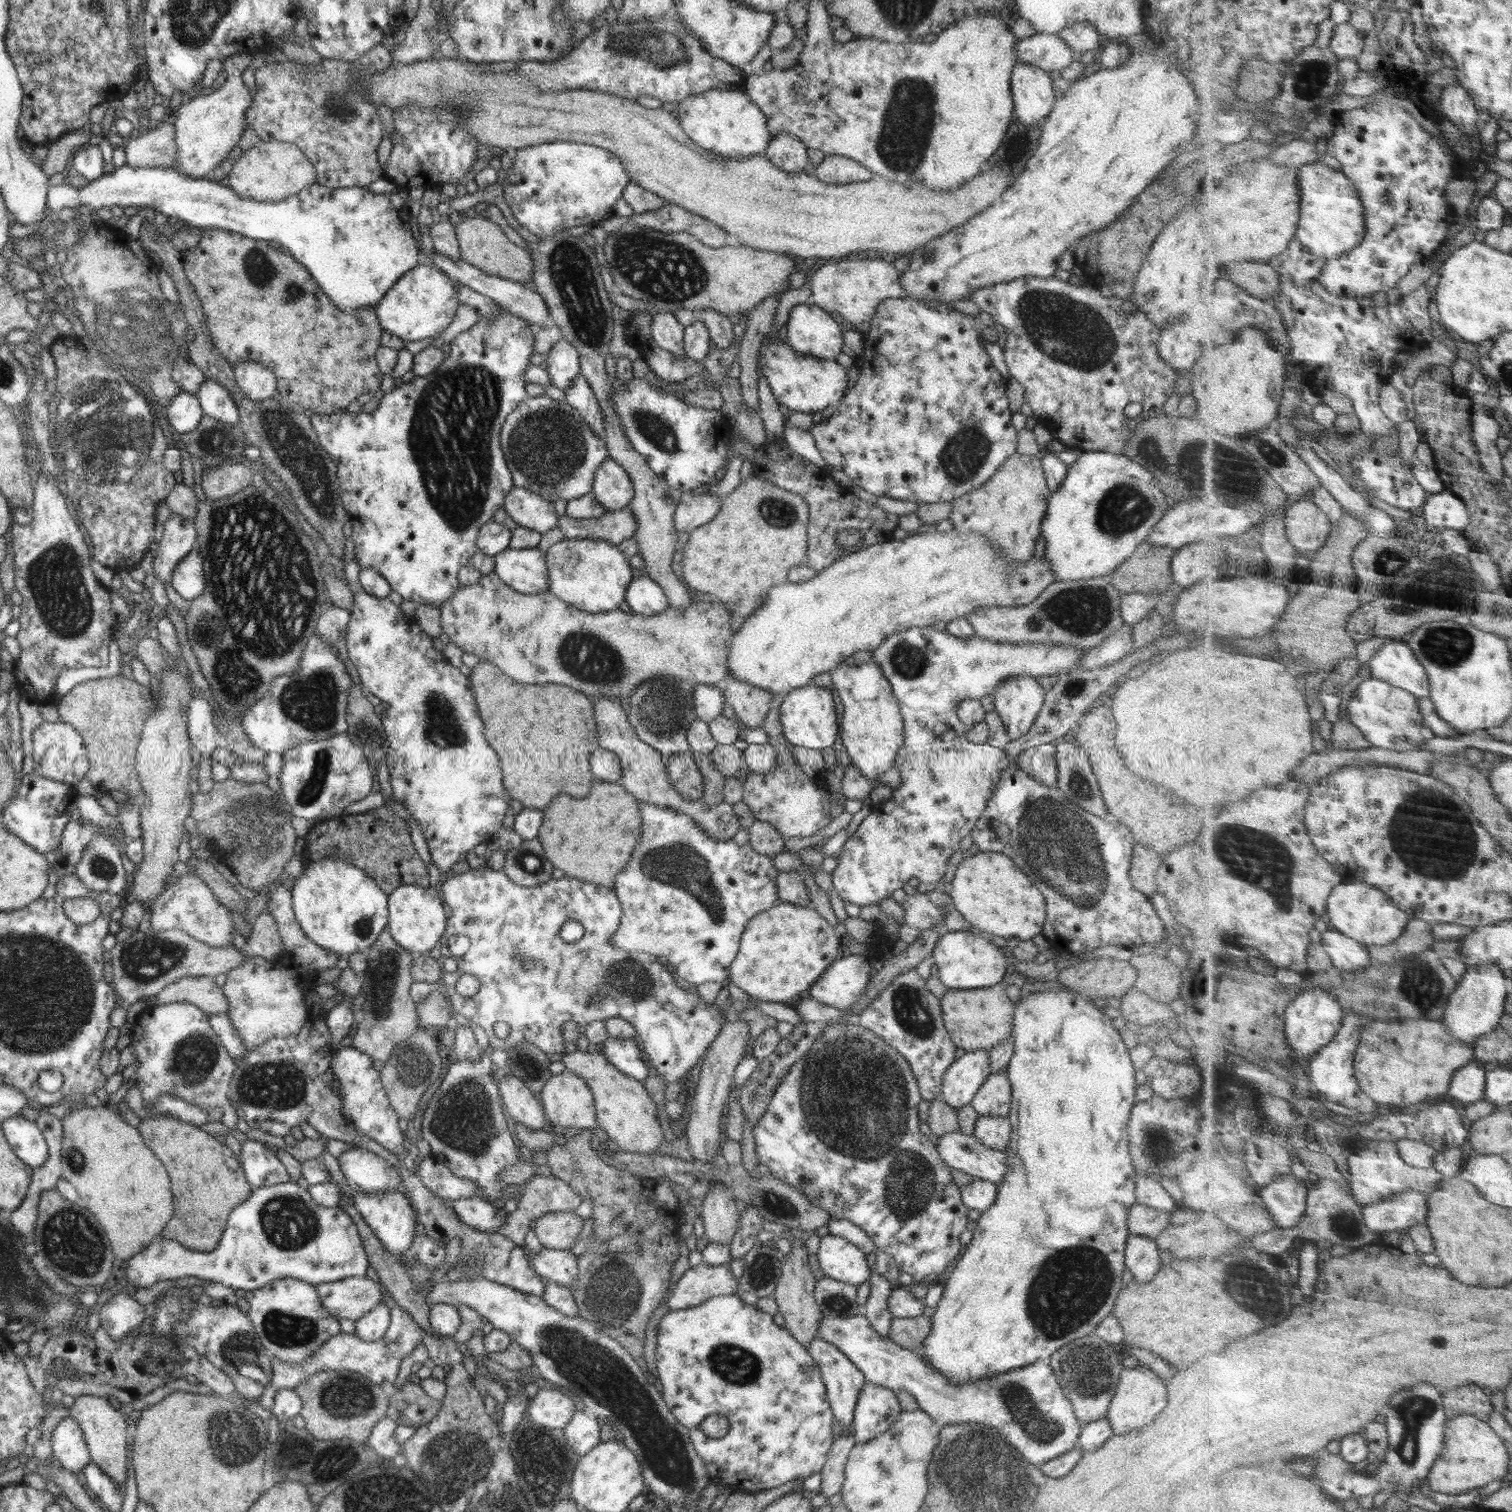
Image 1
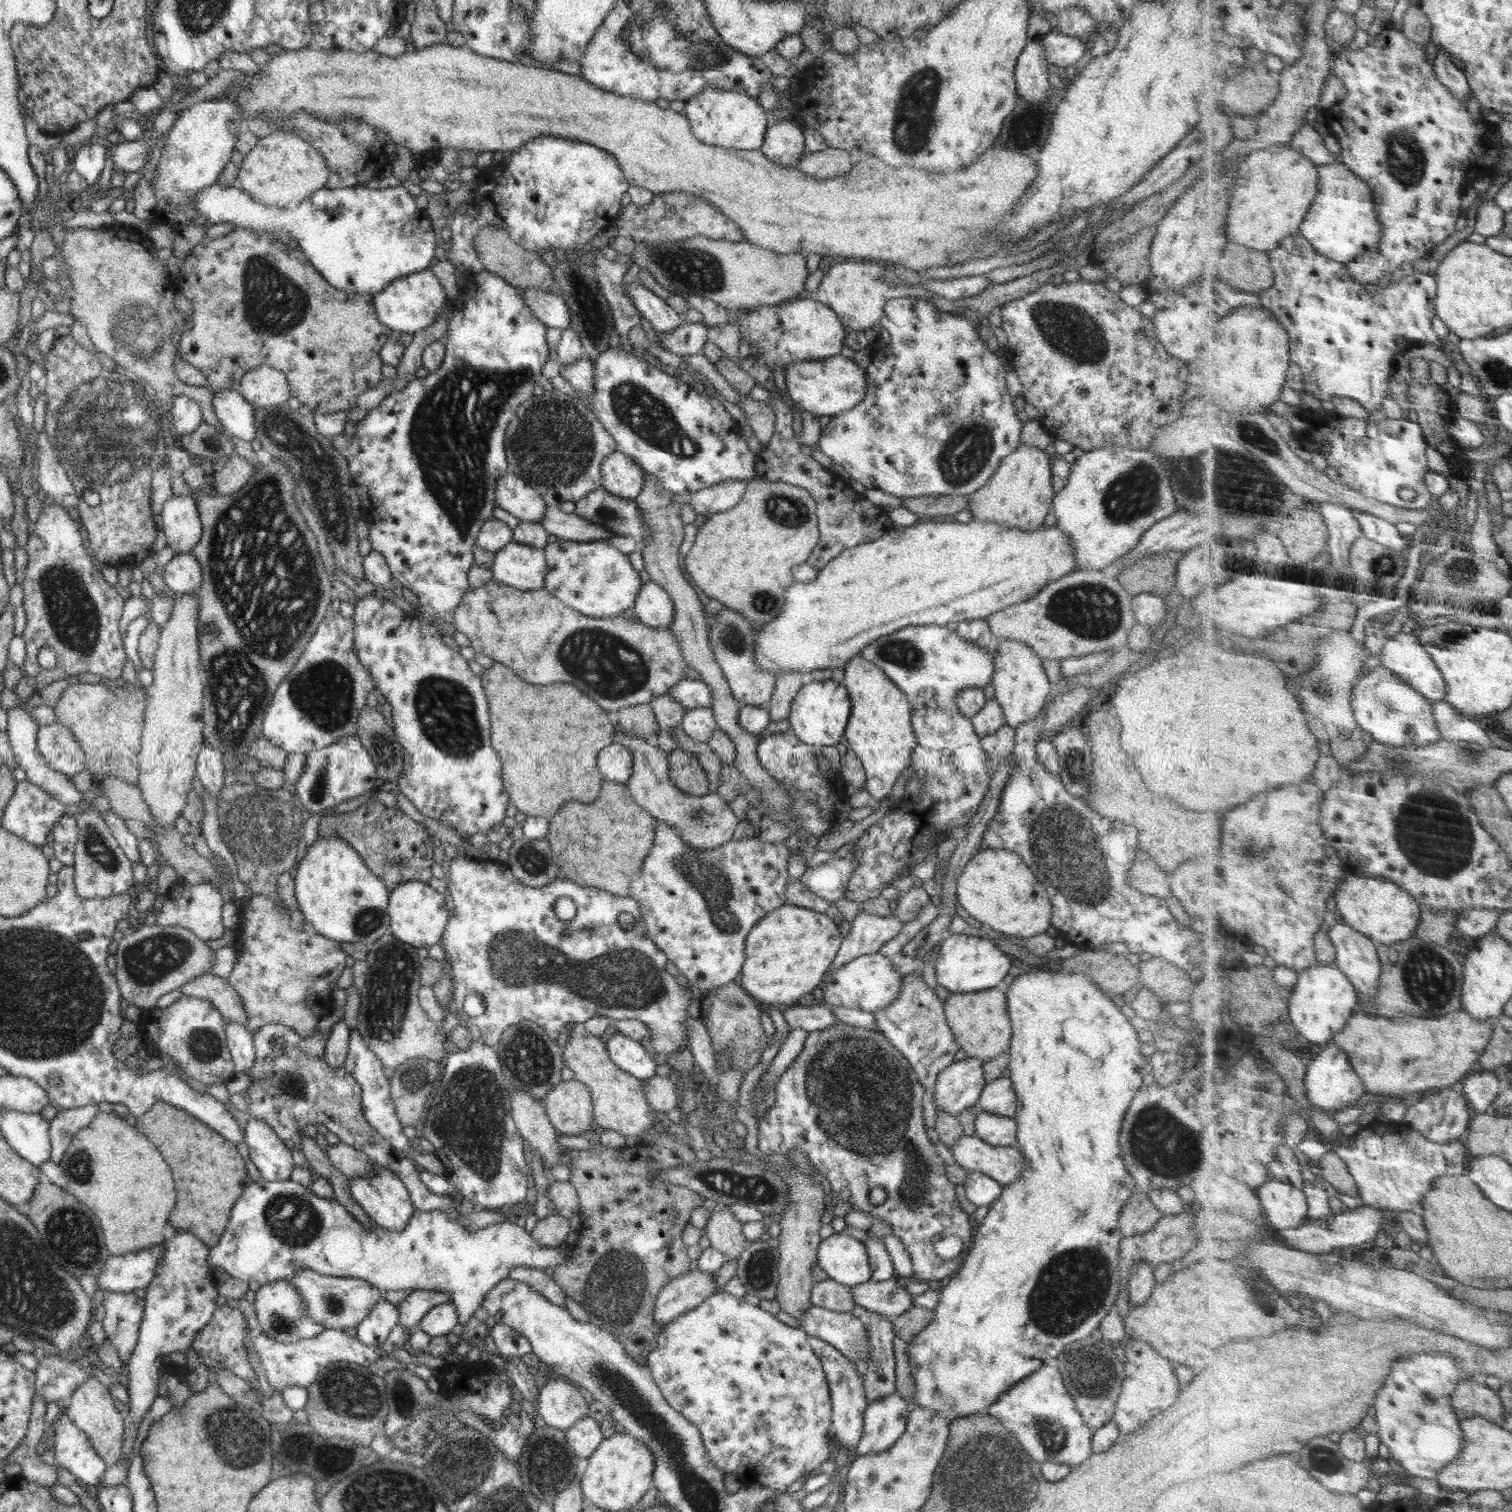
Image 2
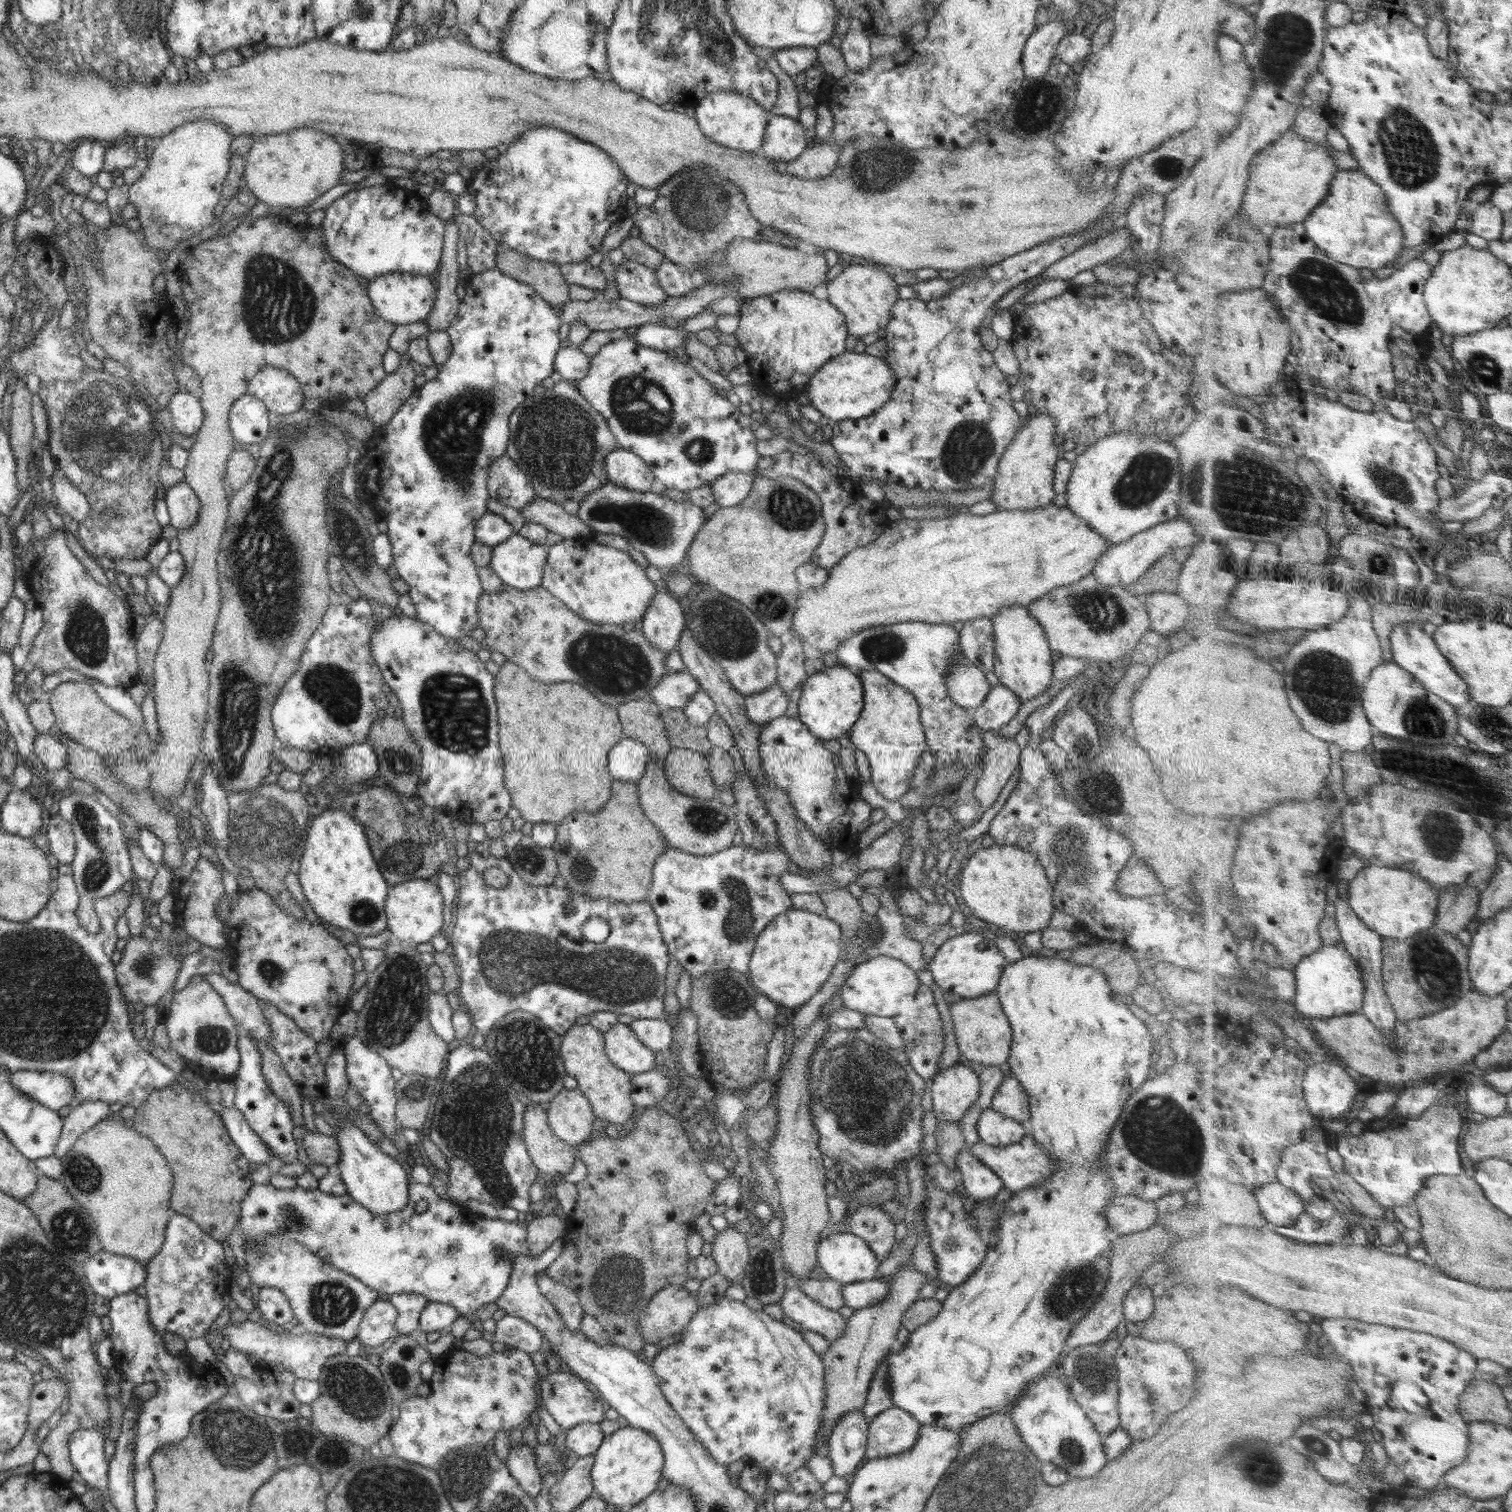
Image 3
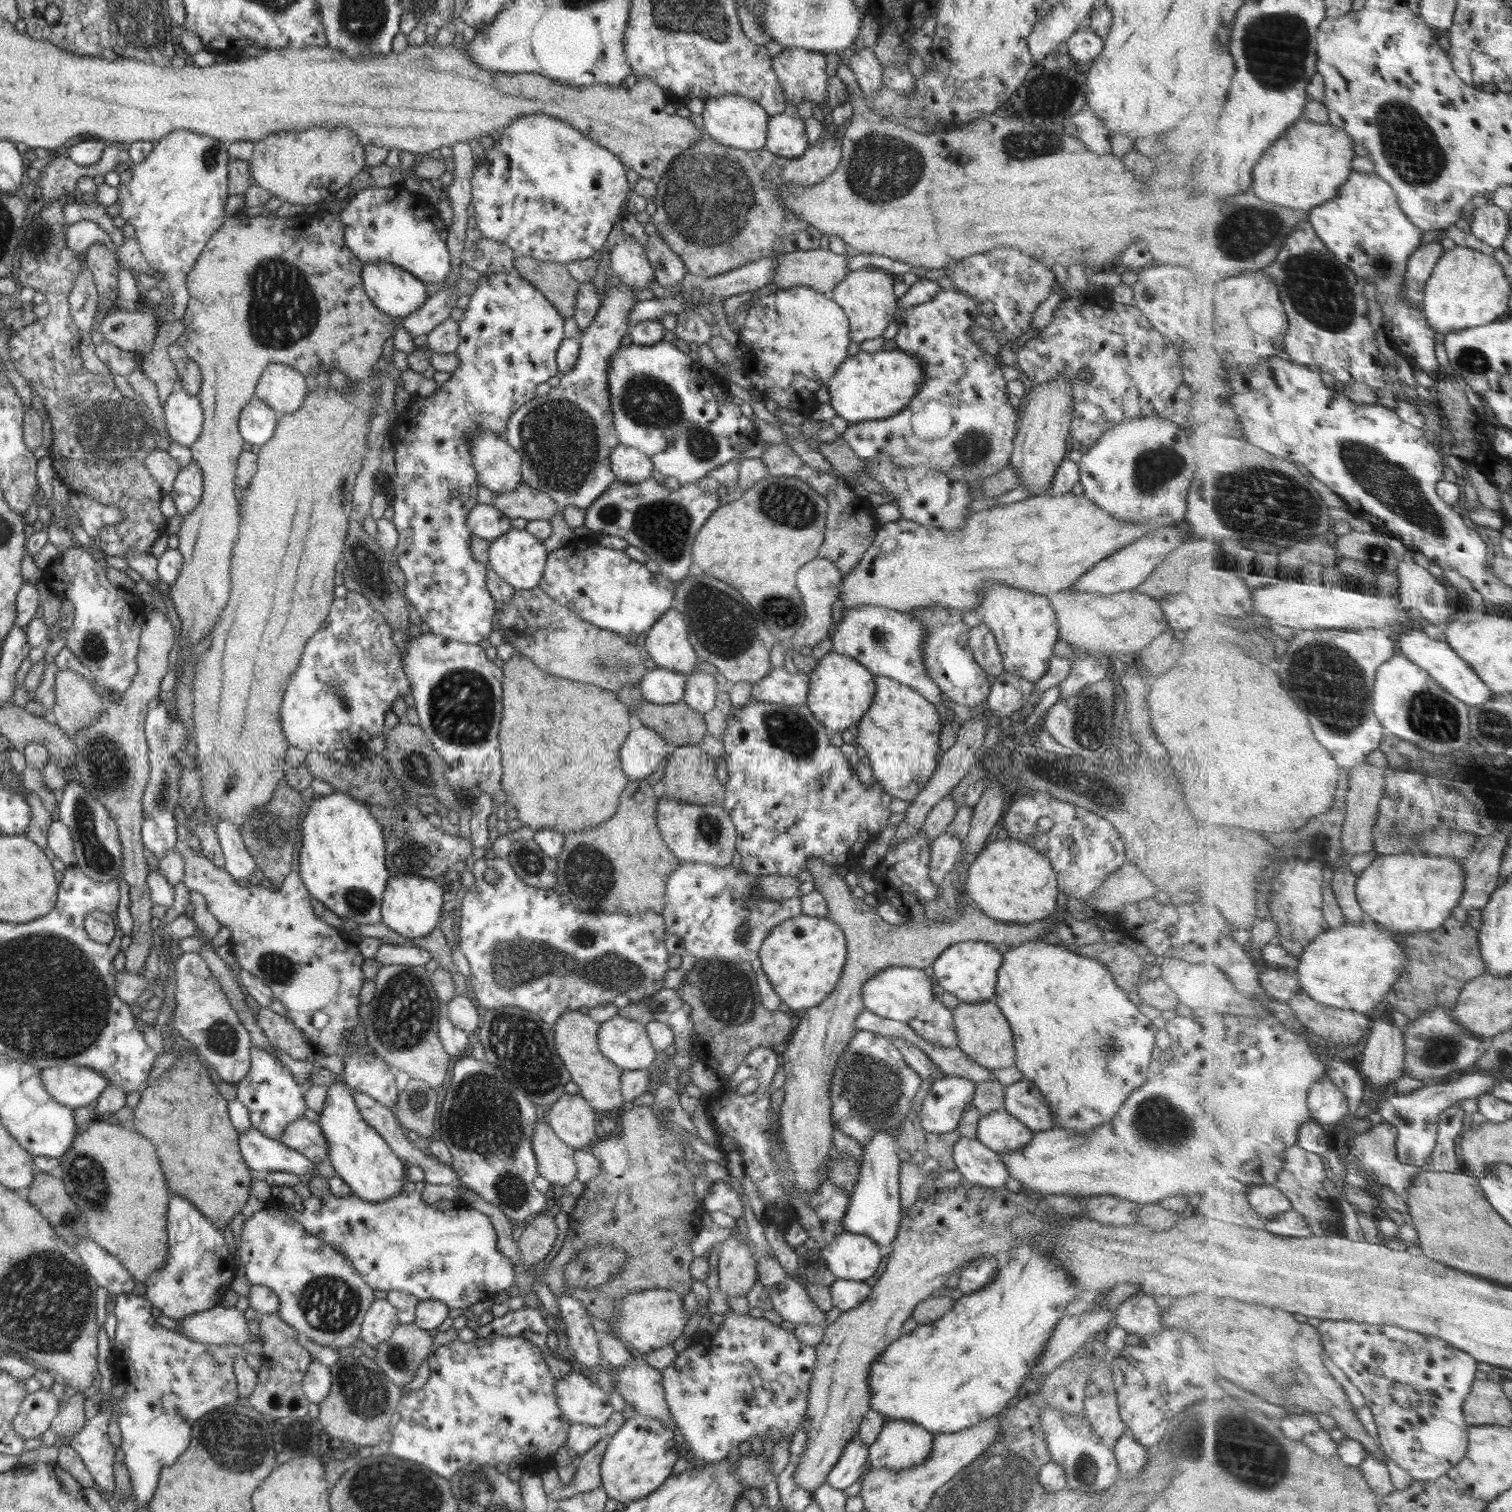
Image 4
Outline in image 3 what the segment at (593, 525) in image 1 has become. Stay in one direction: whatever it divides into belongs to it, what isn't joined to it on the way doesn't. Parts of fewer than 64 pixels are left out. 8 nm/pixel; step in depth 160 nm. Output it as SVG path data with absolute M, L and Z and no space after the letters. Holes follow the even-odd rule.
M539 495L520 510L520 513L526 522L541 524L564 539L586 537L592 533L591 528L577 515L568 514L562 505Z

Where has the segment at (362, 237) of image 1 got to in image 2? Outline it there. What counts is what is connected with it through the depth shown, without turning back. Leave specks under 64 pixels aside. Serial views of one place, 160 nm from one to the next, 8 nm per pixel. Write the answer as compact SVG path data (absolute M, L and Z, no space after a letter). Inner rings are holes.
M217 183L202 189L197 196L194 209L200 217L207 218L210 224L226 222L234 228L245 228L252 232L288 232L288 236L298 242L298 247L324 280L346 294L374 295L395 279L431 269L434 264L436 242L433 223L426 211L418 210L415 198L402 186L383 189L364 188L361 185L337 189L322 187L304 202L286 208L264 206L250 198L242 189L219 186Z

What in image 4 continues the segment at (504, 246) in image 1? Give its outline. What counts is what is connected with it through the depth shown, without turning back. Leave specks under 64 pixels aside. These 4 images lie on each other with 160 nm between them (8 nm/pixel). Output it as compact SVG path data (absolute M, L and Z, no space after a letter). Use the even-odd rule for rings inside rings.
M517 254L513 263L516 274L540 290L562 318L569 319L573 316L580 283L568 273L566 265Z

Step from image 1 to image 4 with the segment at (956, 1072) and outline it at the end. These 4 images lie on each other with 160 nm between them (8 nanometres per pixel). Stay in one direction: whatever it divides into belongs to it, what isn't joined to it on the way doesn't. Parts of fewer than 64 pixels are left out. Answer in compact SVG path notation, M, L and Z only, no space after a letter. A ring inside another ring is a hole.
M945 1075L936 1079L924 1098L920 1126L934 1134L957 1130L964 1110L973 1102L974 1091L975 1084L967 1078Z

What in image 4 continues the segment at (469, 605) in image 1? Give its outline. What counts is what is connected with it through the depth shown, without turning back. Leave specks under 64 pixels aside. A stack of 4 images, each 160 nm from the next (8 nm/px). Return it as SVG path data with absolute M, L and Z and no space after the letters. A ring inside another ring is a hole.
M540 587L530 590L515 589L512 598L507 603L497 603L495 616L500 624L499 637L503 637L504 643L512 645L516 649L515 654L526 656L540 670L554 676L570 678L578 682L590 682L617 694L622 687L638 687L638 683L648 672L648 668L642 662L641 649L636 646L633 639L632 643L629 643L629 639L625 637L584 622L576 614L572 614L568 608L558 604Z

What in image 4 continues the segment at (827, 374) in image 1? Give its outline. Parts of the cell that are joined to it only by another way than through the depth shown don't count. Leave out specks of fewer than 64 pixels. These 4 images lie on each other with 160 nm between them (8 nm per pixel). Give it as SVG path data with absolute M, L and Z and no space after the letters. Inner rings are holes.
M897 348L873 353L860 350L856 355L848 355L826 385L836 415L848 424L856 424L861 421L886 420L894 414L900 414L900 410L921 389L924 381L924 369L917 356Z

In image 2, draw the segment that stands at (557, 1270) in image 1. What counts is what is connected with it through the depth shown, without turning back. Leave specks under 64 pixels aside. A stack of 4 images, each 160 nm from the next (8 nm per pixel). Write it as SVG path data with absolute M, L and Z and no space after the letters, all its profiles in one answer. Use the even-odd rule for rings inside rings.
M260 1179L256 1182L252 1181L248 1186L246 1186L242 1196L240 1196L240 1198L238 1198L234 1203L231 1210L231 1217L226 1225L226 1232L222 1234L218 1245L210 1248L207 1261L213 1270L223 1268L232 1278L237 1278L238 1280L243 1280L248 1283L252 1282L252 1280L256 1280L256 1282L259 1282L261 1285L279 1280L287 1280L287 1278L292 1278L295 1275L295 1270L299 1270L300 1268L310 1268L322 1276L334 1275L336 1277L361 1278L362 1280L366 1280L366 1282L370 1282L372 1286L375 1286L383 1293L388 1290L435 1290L446 1293L450 1297L449 1302L456 1307L457 1314L459 1315L459 1323L463 1326L467 1326L474 1323L472 1315L477 1308L480 1308L481 1302L484 1300L486 1294L490 1293L500 1281L508 1280L510 1270L516 1267L532 1267L545 1272L551 1272L557 1266L567 1262L569 1251L570 1250L563 1251L559 1248L552 1249L540 1246L540 1244L537 1244L531 1238L530 1234L526 1232L524 1227L516 1225L514 1219L505 1219L502 1222L492 1224L492 1226L480 1228L480 1230L468 1231L468 1228L462 1226L460 1221L451 1220L451 1218L448 1218L446 1213L441 1210L420 1212L414 1208L413 1215L410 1217L408 1224L402 1228L402 1231L388 1231L383 1226L378 1226L375 1223L373 1223L373 1226L369 1226L369 1228L364 1228L361 1223L353 1217L353 1214L350 1214L350 1211L346 1210L345 1206L334 1198L322 1198L317 1194L314 1194L309 1187L302 1186L302 1184L294 1182L291 1179L286 1181L264 1181L263 1179Z

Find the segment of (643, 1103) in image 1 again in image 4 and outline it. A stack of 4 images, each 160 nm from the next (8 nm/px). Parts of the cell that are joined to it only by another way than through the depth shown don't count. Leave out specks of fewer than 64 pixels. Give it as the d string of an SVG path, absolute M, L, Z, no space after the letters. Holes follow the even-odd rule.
M567 1010L558 1017L556 1024L552 1027L555 1032L558 1056L570 1073L571 1080L578 1084L580 1095L590 1108L600 1117L620 1109L625 1103L620 1090L620 1077L623 1070L600 1052L597 1035L599 1024L578 1010Z

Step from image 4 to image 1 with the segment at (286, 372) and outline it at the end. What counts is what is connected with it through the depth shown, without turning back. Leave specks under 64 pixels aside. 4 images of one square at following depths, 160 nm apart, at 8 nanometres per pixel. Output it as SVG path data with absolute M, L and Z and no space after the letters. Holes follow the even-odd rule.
M239 362L233 366L233 373L237 385L249 399L262 402L278 392L276 375L262 363Z

